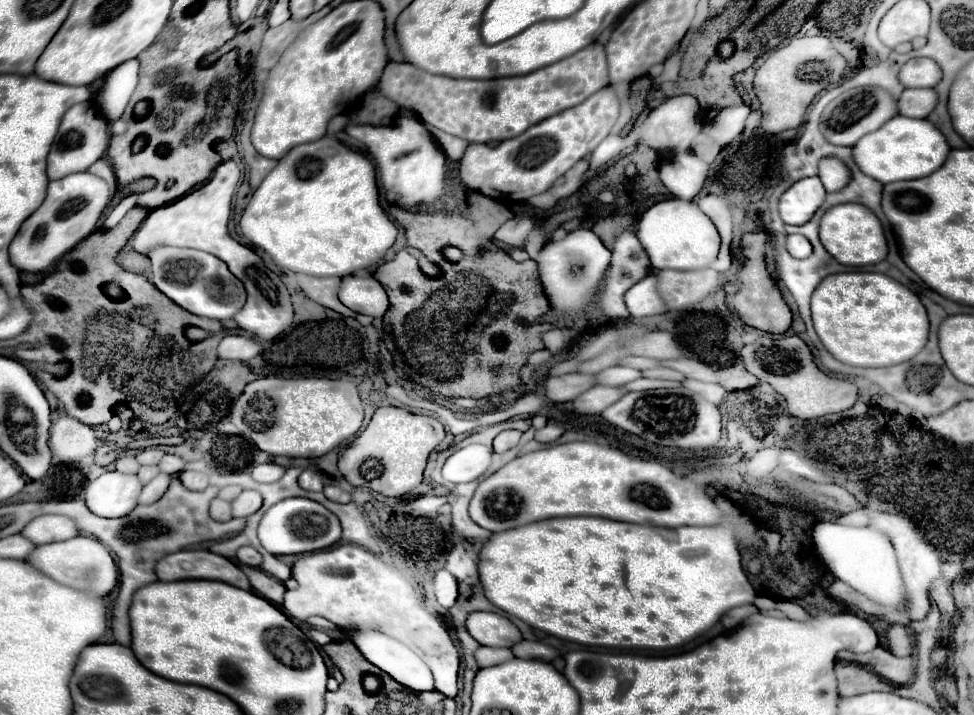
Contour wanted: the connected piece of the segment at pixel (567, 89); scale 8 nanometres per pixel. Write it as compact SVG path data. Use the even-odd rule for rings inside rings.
M594 42L588 48L582 48L574 56L568 56L552 66L544 66L524 76L494 80L456 80L448 76L428 74L406 62L388 62L378 90L398 106L418 112L422 122L448 134L456 134L468 142L484 144L520 136L540 120L546 120L548 116L584 102L588 96L608 84L610 80L604 46Z

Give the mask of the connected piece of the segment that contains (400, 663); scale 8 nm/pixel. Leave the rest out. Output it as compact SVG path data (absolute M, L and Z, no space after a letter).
M348 632L368 662L390 674L402 686L426 692L434 690L430 668L402 642L378 632Z

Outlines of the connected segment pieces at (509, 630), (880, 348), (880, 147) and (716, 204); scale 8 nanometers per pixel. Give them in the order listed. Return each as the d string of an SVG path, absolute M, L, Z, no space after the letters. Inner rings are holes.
M472 612L466 620L466 628L482 646L510 648L522 640L520 630L506 616L494 612Z
M844 272L826 276L812 294L812 320L826 350L848 366L882 368L912 360L928 342L930 322L920 298L886 274Z
M898 114L876 132L862 136L852 148L852 158L866 176L878 180L880 184L888 184L896 180L914 180L930 176L932 172L936 172L936 168L944 164L948 152L950 146L944 134L932 122Z
M704 196L698 200L700 210L714 222L720 238L732 240L732 216L722 196Z

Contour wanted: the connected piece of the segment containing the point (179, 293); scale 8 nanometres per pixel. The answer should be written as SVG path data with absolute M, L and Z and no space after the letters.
M160 246L152 248L150 260L154 286L190 314L214 320L228 320L246 302L246 290L242 282L228 270L228 266L220 258L216 258L210 252L194 248Z

